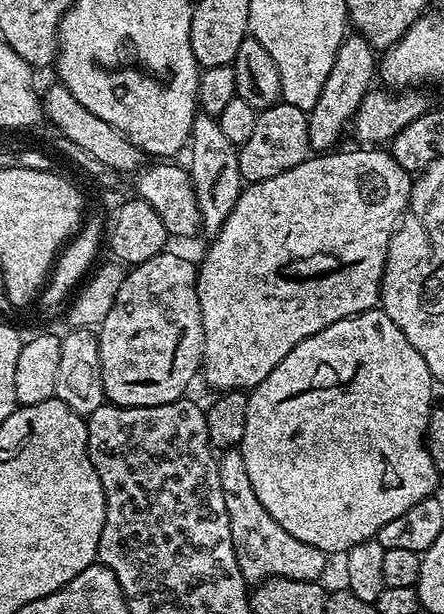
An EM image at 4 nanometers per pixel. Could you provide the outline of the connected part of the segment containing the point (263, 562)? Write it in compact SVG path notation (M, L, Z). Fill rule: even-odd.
M239 449L223 451L218 461L222 480L222 500L226 500L234 552L244 579L252 584L259 584L265 578L289 578L303 582L323 579L326 556L318 548L302 544L302 540L294 540L294 536L290 536L290 532L286 532L286 528L282 528L282 524L278 524L278 520L274 520L274 516L270 516L270 512L262 508L258 495L250 485L246 460L242 460Z

